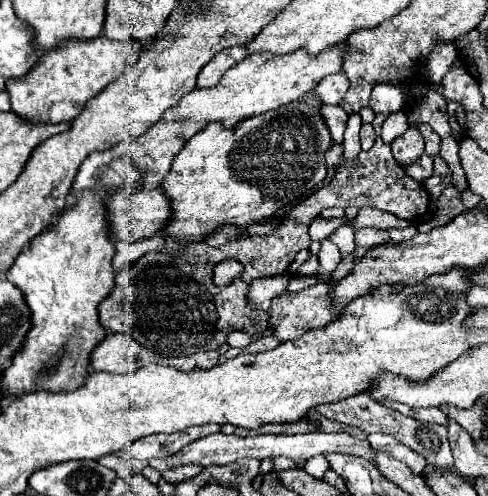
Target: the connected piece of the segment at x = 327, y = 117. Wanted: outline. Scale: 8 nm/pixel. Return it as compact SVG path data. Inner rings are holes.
M318 104L318 110L322 114L322 120L324 124L328 126L330 134L332 134L332 140L336 144L342 142L342 134L346 130L346 120L348 120L348 114L340 108L340 106L330 106L330 104Z

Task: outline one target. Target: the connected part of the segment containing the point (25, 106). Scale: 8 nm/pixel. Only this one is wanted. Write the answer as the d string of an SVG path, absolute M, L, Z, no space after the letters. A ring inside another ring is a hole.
M104 36L94 38L94 42L62 42L60 48L48 52L24 78L6 82L12 110L30 124L72 122L84 110L86 102L110 82L124 76L136 64L138 56L140 50L130 48L128 42L106 40Z

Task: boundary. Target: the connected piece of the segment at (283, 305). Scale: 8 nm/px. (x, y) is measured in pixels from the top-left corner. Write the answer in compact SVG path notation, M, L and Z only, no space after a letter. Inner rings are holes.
M320 282L320 284L314 284L314 286L310 286L302 292L296 292L296 294L284 292L280 296L276 296L276 300L272 302L272 308L268 312L270 314L268 328L272 330L272 336L278 338L280 342L294 340L296 336L302 336L312 328L322 328L330 320L334 320L338 316L338 310L332 308L332 304L328 300L328 294L330 294L330 284Z

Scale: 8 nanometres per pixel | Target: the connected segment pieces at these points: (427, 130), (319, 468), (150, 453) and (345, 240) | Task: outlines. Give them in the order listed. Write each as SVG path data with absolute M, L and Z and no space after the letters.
M420 122L420 124L418 124L418 130L422 132L422 136L424 136L424 140L426 140L426 154L430 154L430 156L440 154L440 136L430 128L430 124Z
M312 456L312 458L306 462L306 466L304 466L304 470L310 472L310 476L314 476L314 478L322 478L328 468L330 468L330 466L326 464L326 458L324 458L324 456Z
M202 424L202 426L186 428L182 432L176 432L176 434L152 434L152 436L144 436L144 438L138 438L136 442L128 444L124 450L130 456L138 458L138 460L166 458L166 456L176 454L178 450L182 450L190 442L194 442L194 440L198 440L202 436L214 434L214 432L220 432L218 424Z
M340 226L338 230L334 230L330 234L330 240L340 248L342 256L350 254L356 246L354 246L354 230L350 226Z

